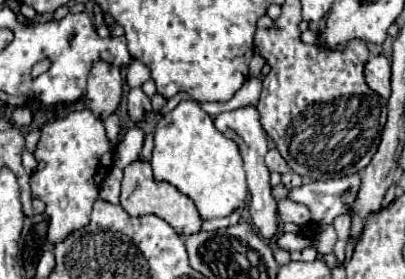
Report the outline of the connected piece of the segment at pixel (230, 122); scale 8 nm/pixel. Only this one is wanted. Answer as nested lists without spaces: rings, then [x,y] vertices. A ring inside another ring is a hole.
[[[243,107],[243,109],[235,109],[229,113],[221,113],[215,117],[215,127],[229,139],[233,139],[239,145],[239,151],[244,163],[244,169],[247,177],[247,185],[249,185],[249,193],[251,193],[251,205],[249,205],[249,213],[251,219],[255,223],[255,227],[259,229],[261,237],[275,237],[279,233],[279,221],[277,221],[277,201],[271,195],[271,185],[269,185],[269,169],[265,167],[265,153],[269,151],[267,147],[267,135],[259,123],[259,111],[255,107]]]

